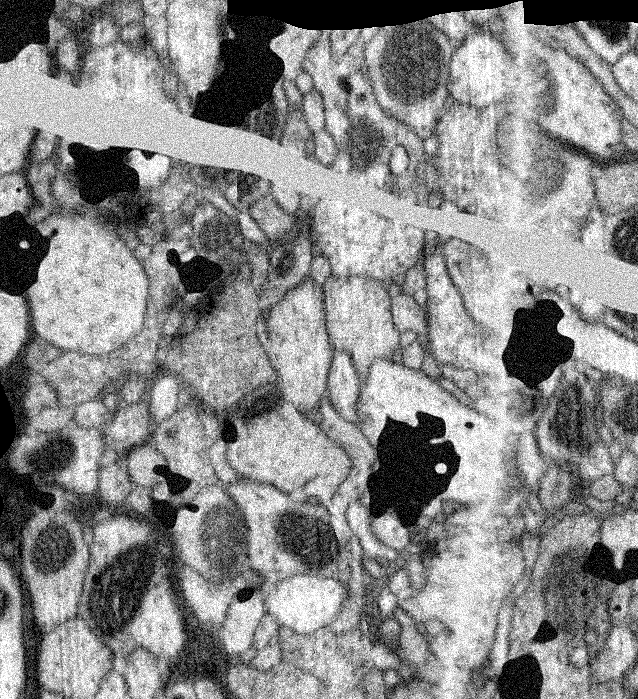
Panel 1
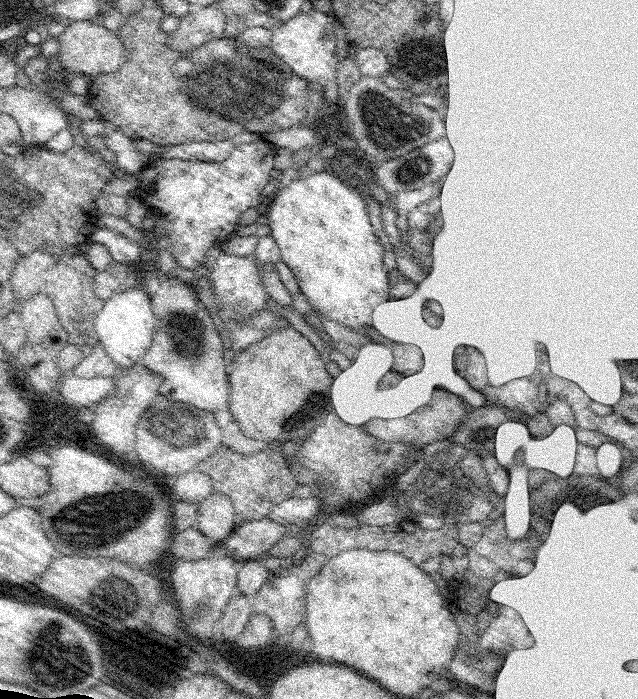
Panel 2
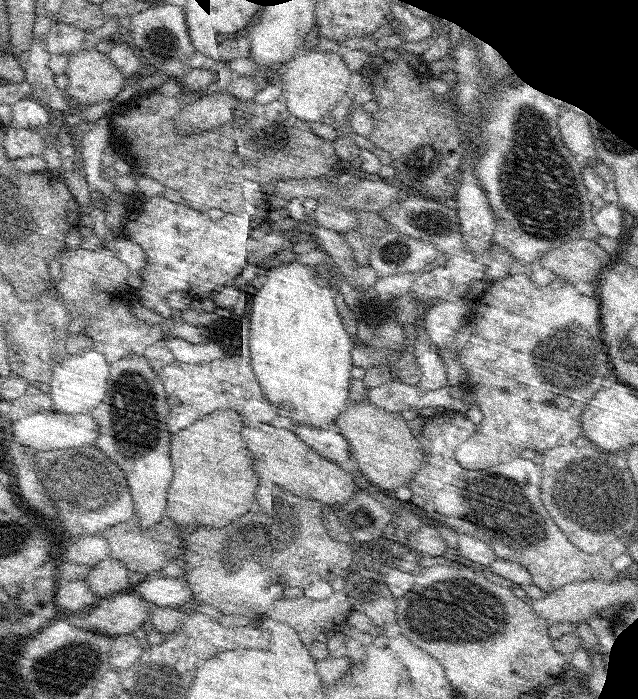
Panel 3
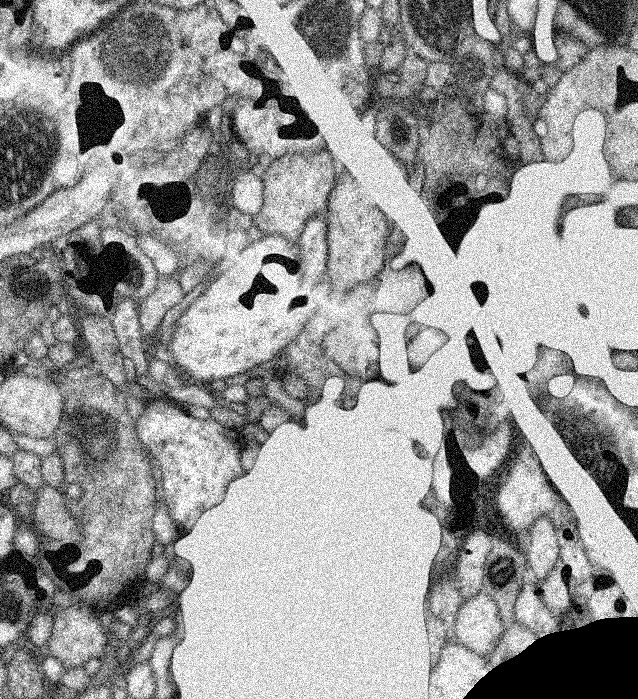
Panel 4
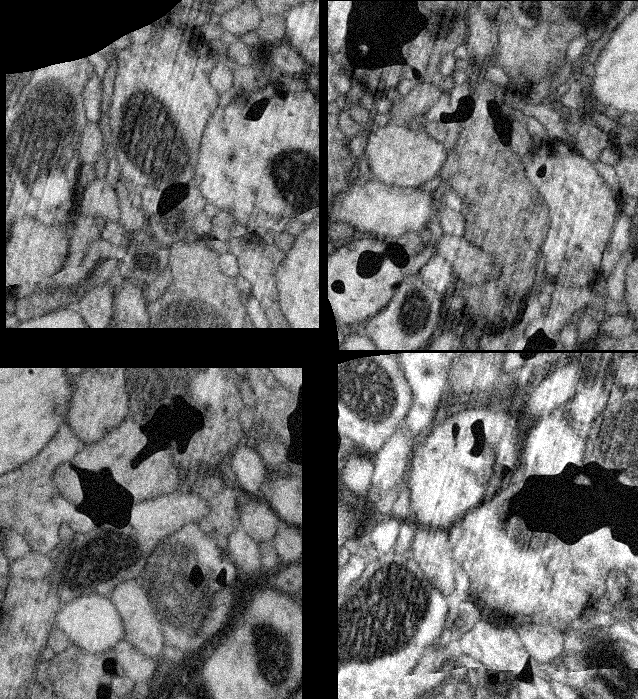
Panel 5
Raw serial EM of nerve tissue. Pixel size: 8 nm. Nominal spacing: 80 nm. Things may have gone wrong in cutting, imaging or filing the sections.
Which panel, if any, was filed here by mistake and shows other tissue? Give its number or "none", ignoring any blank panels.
none

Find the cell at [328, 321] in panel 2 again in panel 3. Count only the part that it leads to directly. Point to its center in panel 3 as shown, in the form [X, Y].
[328, 444]

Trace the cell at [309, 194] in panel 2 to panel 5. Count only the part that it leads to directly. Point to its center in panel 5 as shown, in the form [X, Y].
[0, 419]

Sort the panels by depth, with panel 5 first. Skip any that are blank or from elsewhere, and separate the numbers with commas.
5, 3, 4, 1, 2

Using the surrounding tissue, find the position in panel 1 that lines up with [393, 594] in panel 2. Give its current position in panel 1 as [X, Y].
[110, 277]

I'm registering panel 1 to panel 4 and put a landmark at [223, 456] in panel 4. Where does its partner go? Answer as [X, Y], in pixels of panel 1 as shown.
[446, 571]

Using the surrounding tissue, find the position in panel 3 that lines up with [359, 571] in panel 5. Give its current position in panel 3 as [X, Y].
[586, 187]

